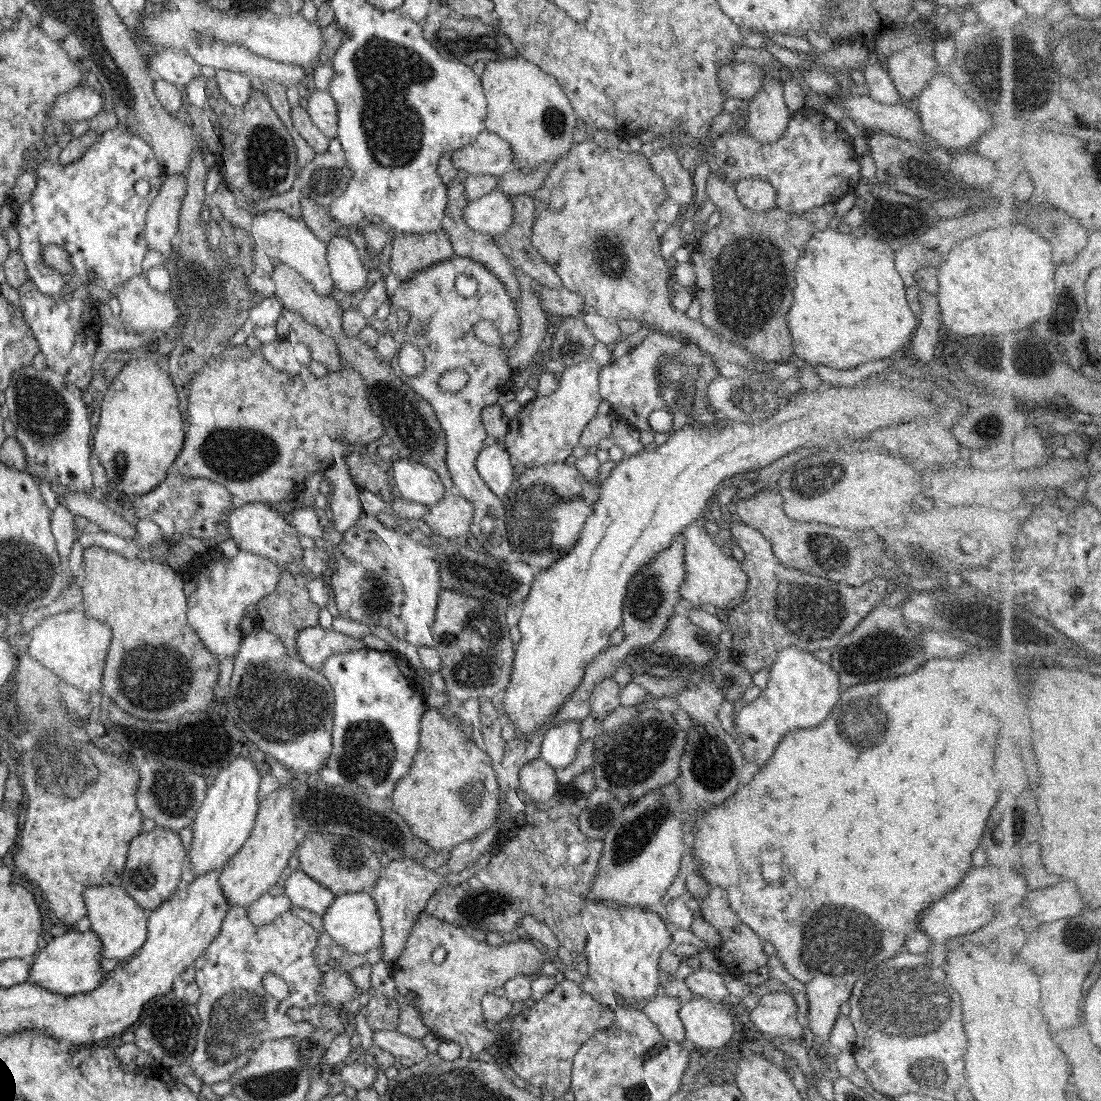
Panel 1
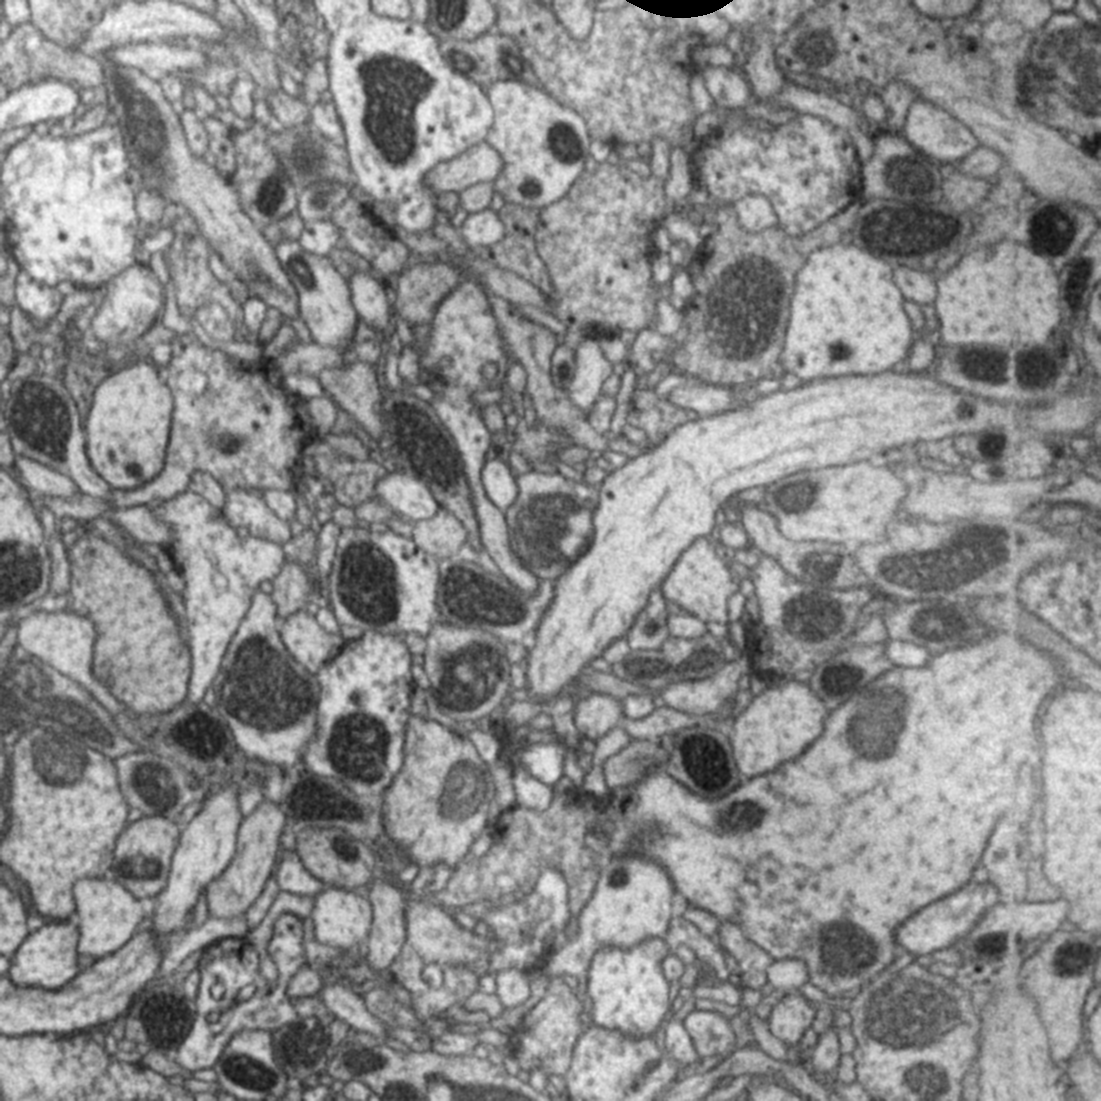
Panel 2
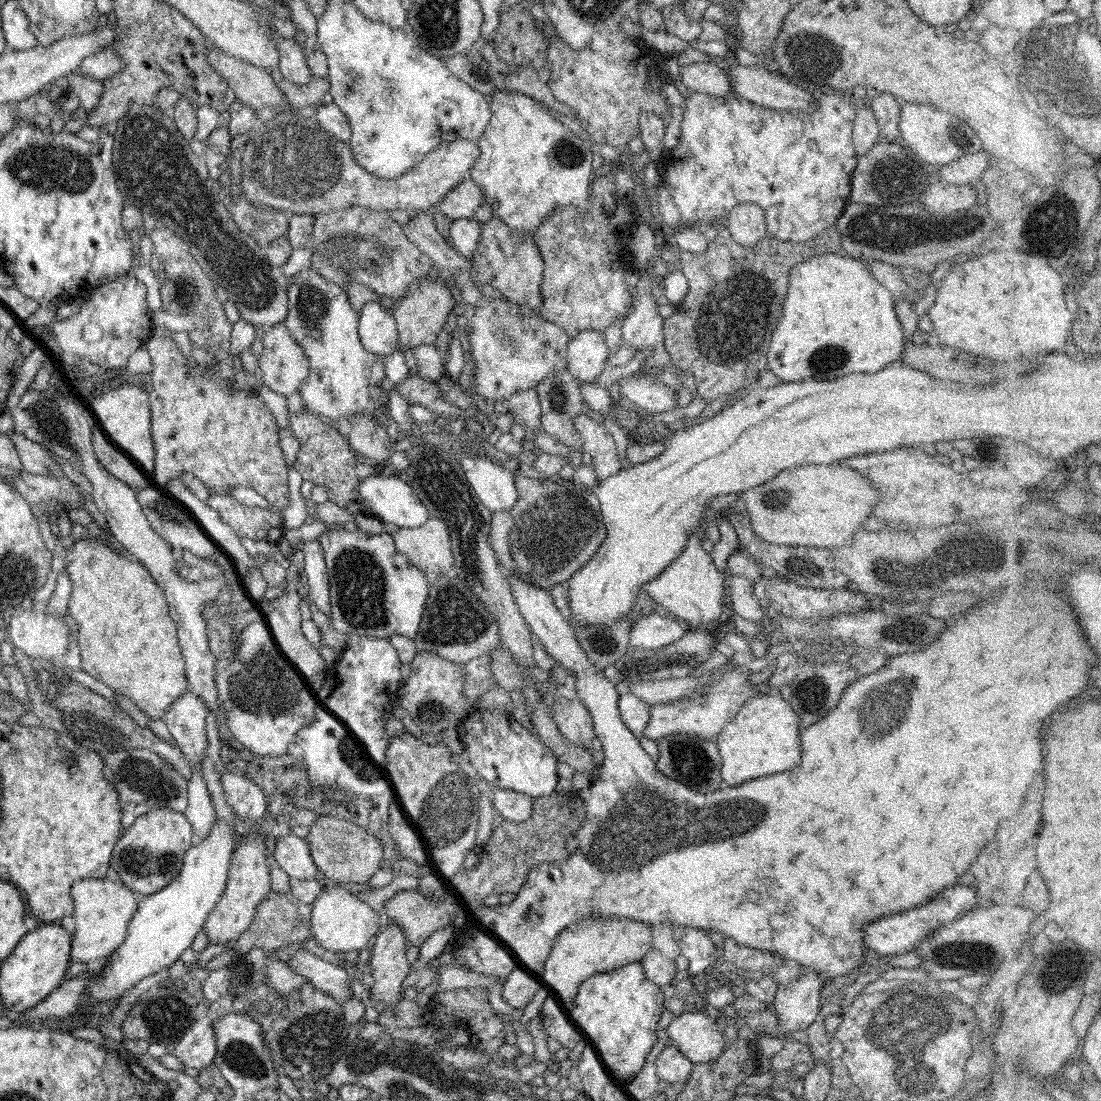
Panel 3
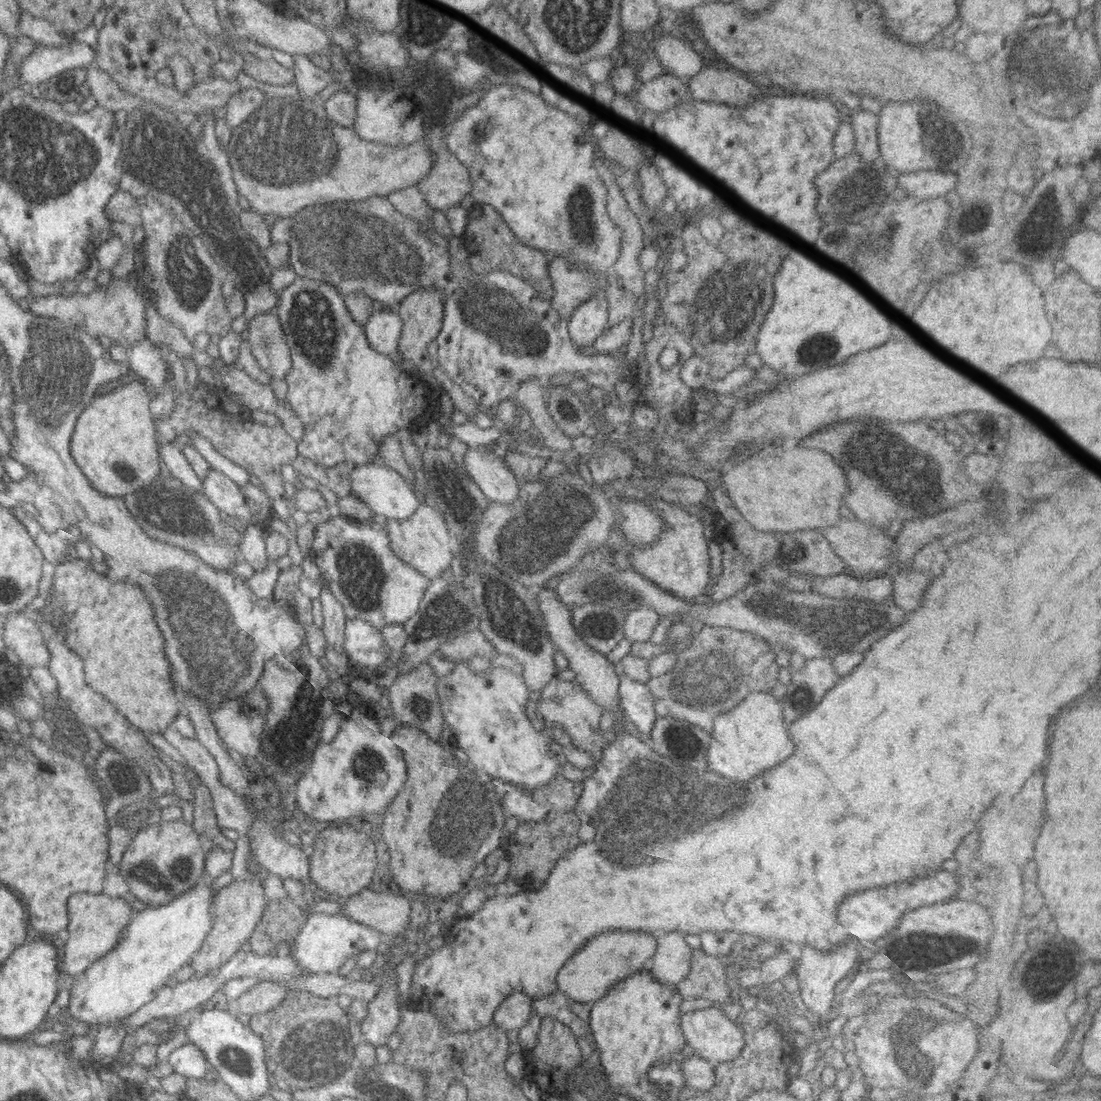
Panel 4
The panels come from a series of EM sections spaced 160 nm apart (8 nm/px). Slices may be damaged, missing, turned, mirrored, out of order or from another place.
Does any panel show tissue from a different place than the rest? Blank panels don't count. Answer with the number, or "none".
none

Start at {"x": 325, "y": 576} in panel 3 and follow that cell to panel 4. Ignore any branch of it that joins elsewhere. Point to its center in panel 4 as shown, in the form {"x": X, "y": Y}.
{"x": 335, "y": 619}

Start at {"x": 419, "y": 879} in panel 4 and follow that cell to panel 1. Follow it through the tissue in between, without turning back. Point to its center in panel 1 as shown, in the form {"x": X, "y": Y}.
{"x": 452, "y": 797}

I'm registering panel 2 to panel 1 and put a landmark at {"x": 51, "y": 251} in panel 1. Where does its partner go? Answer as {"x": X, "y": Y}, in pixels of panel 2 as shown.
{"x": 46, "y": 240}

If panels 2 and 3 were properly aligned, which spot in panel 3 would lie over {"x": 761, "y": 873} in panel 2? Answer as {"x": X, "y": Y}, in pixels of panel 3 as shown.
{"x": 756, "y": 877}

